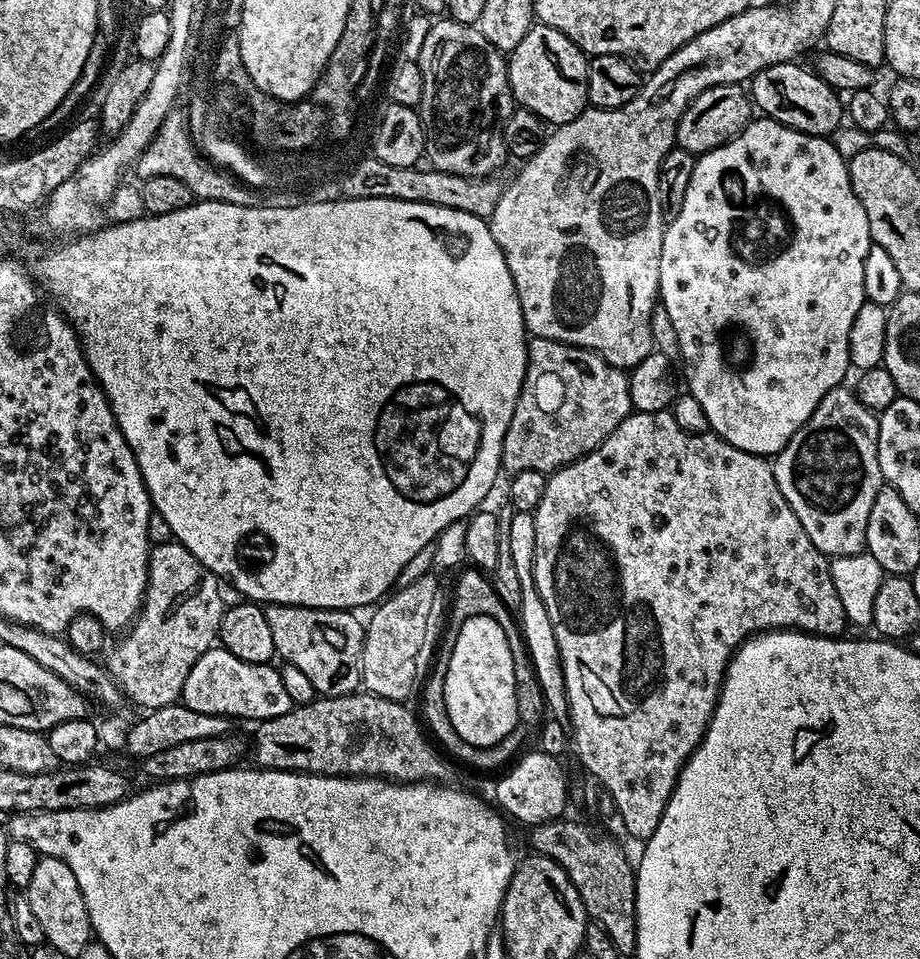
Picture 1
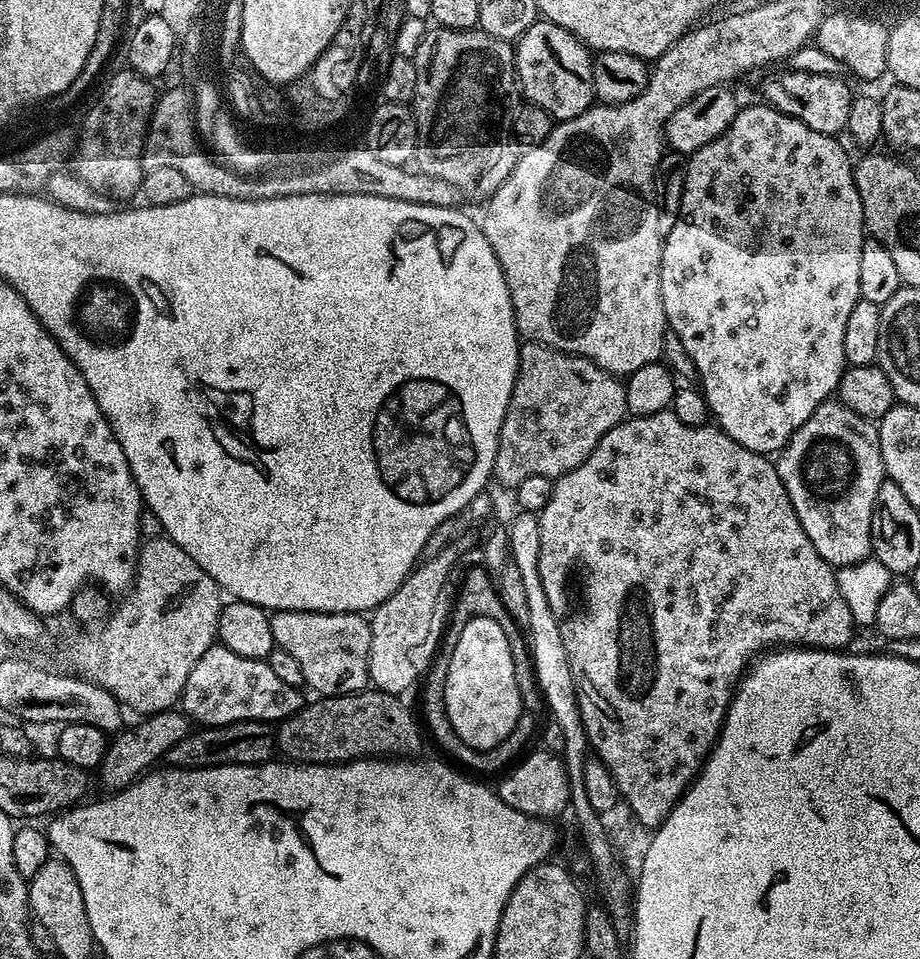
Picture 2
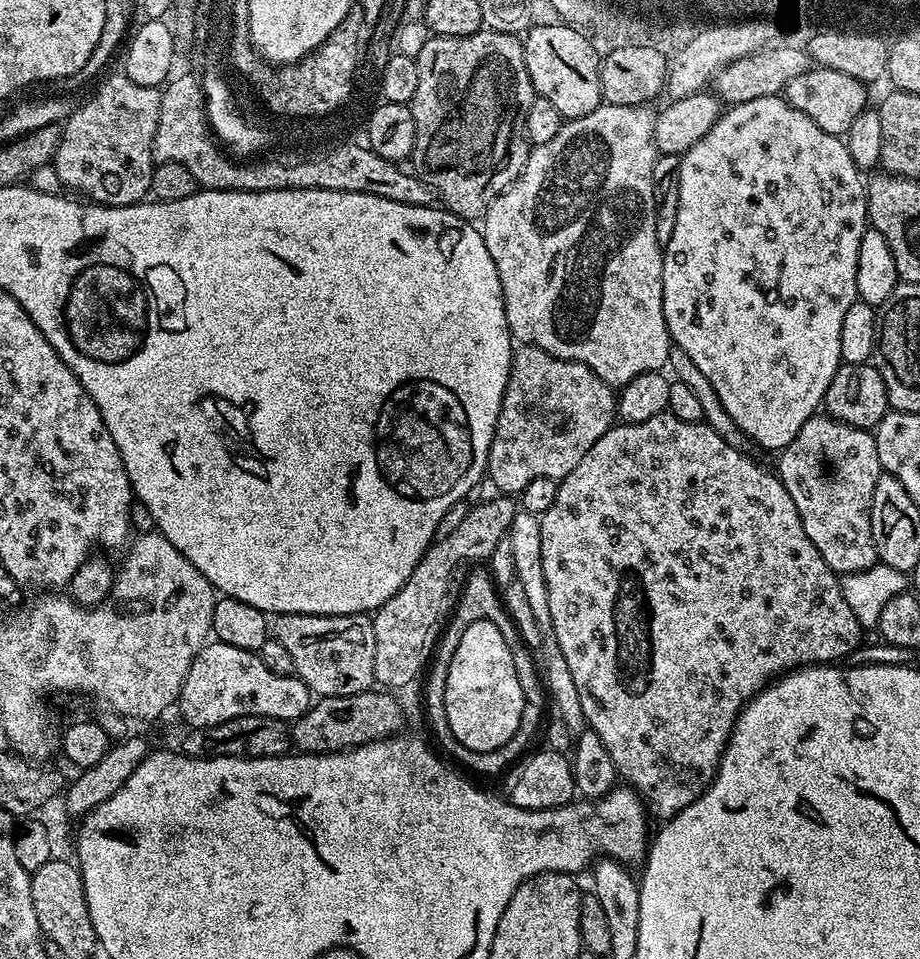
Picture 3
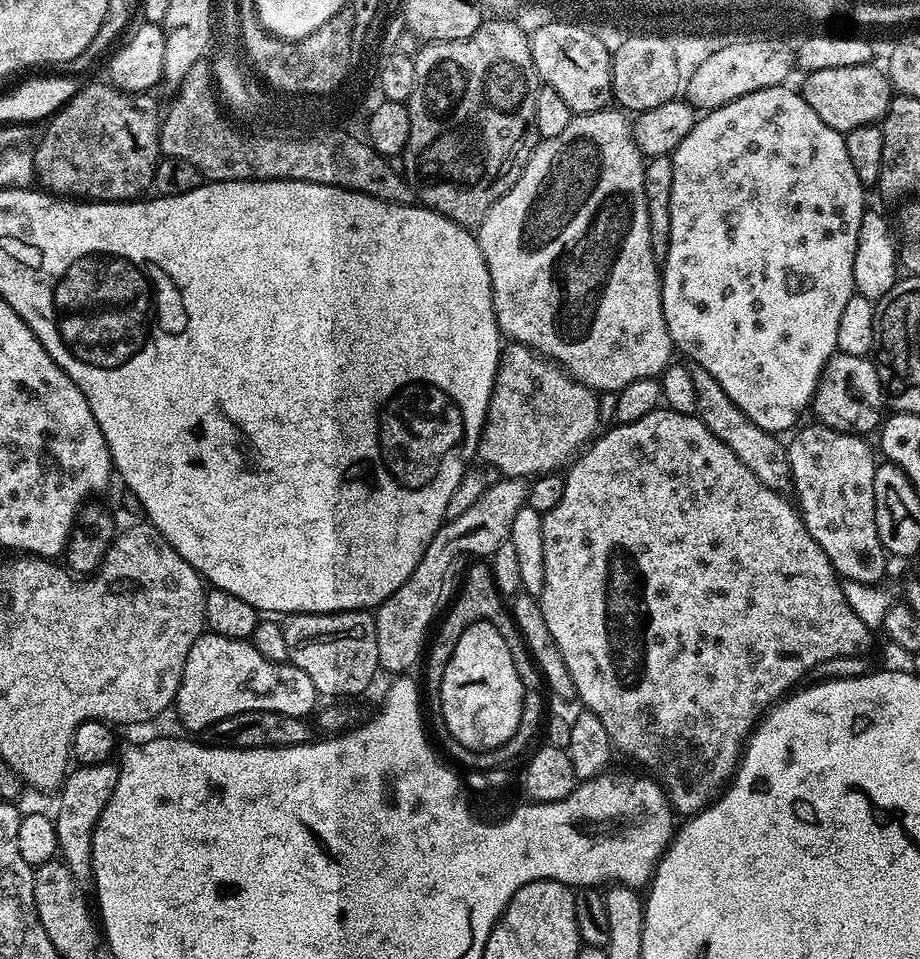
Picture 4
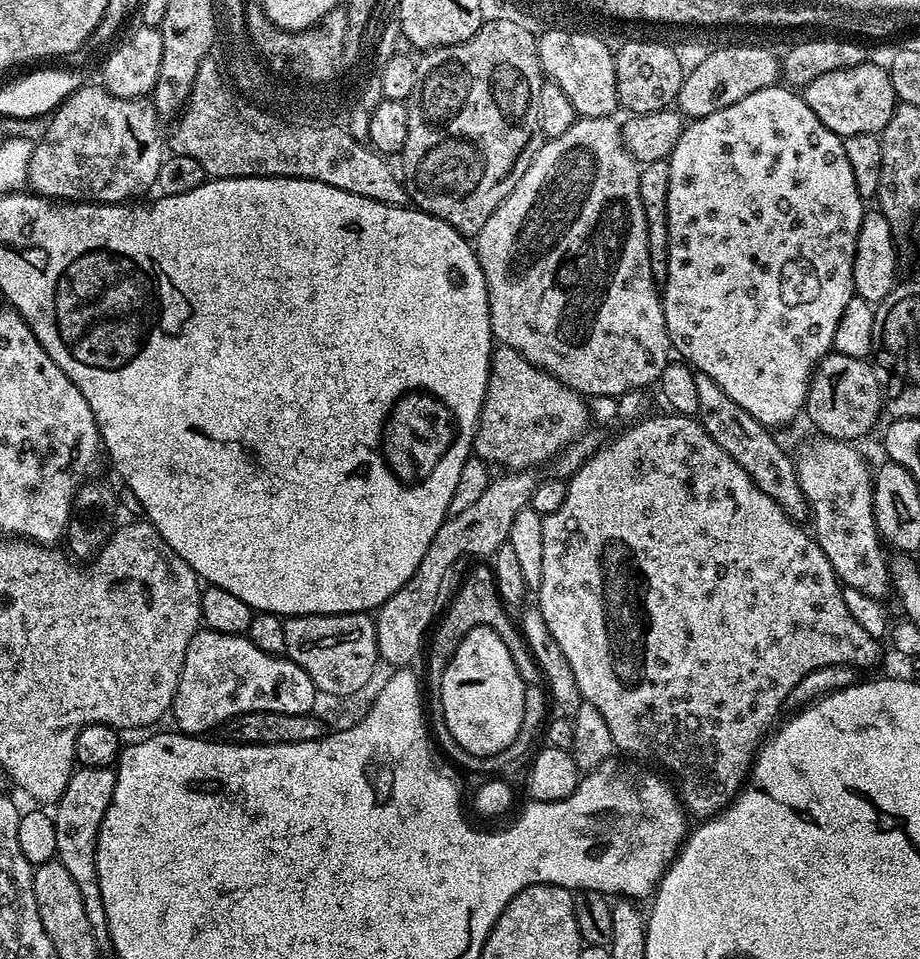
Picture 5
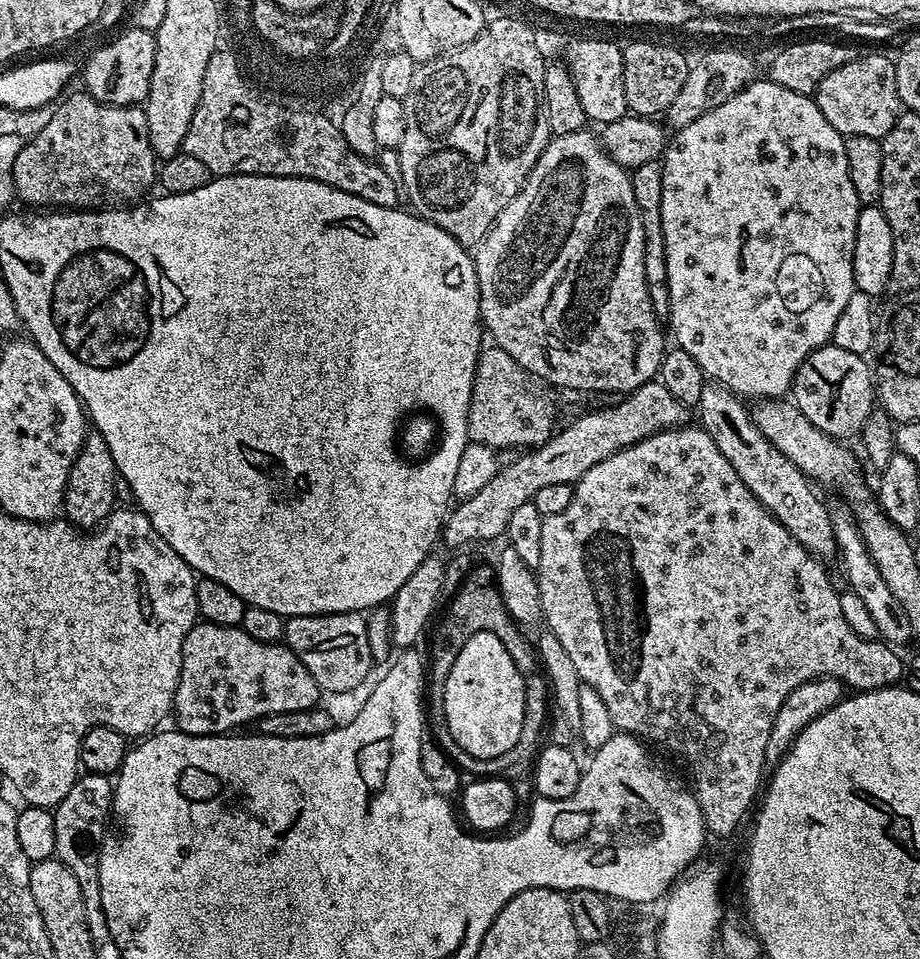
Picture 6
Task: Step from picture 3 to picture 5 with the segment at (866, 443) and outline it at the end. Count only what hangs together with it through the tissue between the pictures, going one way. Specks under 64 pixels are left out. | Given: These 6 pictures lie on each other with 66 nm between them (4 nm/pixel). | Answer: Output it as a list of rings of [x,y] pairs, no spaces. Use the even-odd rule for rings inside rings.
[[[817,435],[795,457],[796,477],[808,503],[811,531],[814,539],[826,554],[830,566],[836,572],[836,579],[841,585],[854,590],[862,590],[862,594],[870,594],[870,598],[883,601],[884,595],[890,592],[890,560],[884,557],[885,545],[882,543],[879,532],[876,531],[876,519],[872,513],[872,478],[873,469],[868,469],[862,453],[856,449],[855,443],[847,440],[835,440],[829,436]]]

